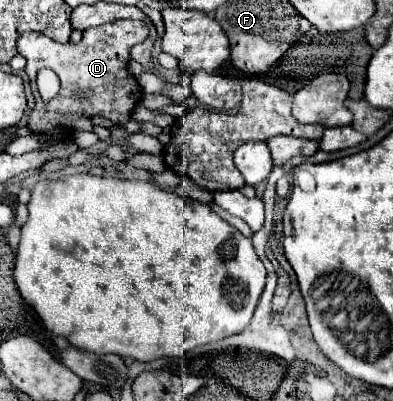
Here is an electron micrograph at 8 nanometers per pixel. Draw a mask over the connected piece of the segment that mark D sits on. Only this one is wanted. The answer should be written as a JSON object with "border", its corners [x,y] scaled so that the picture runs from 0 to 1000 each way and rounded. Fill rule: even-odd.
{"border":[[[300,50],[265,65],[244,65],[219,75],[198,110],[153,110],[102,80],[66,80],[46,95],[46,130],[71,150],[66,185],[76,190],[81,229],[92,244],[92,264],[71,294],[71,314],[92,334],[148,334],[168,329],[158,284],[183,279],[204,289],[265,289],[285,304],[321,304],[331,279],[356,254],[361,224],[346,209],[341,190],[326,180],[331,120],[377,95],[377,65],[356,50]],[[107,170],[127,170],[153,195],[153,234],[127,254],[112,254],[92,219],[92,185]]]}

